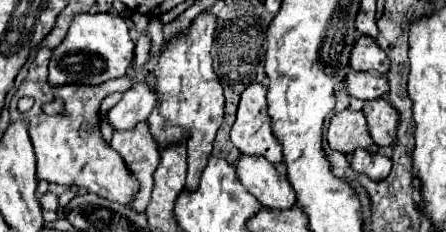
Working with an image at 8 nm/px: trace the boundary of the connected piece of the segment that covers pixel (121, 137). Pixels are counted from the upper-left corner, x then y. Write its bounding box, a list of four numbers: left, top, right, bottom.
[110,122,160,212]

